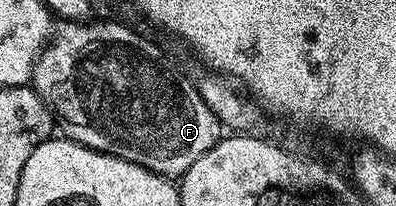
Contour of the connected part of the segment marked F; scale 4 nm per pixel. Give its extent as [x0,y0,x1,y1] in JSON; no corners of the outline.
[32,21,223,177]

